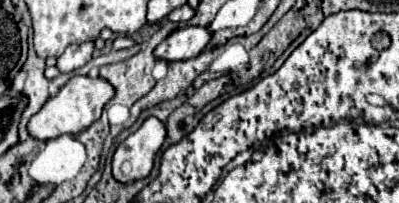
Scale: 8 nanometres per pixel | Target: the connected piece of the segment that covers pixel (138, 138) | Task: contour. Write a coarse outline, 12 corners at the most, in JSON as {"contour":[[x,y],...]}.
{"contour":[[156,117],[128,135],[112,157],[112,177],[150,175],[166,127]]}

